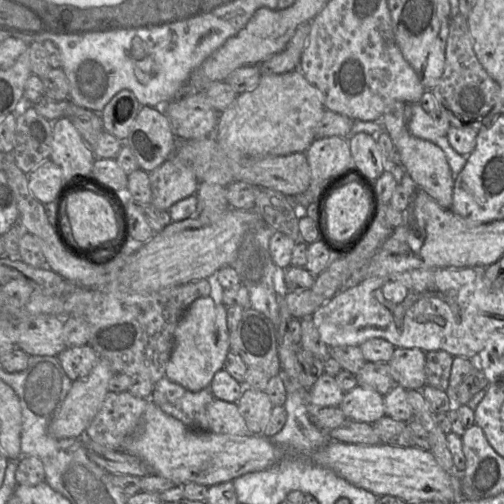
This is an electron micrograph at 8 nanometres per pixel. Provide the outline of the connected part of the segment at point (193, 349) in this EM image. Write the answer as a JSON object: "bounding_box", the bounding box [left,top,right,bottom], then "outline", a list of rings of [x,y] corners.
{"bounding_box":[166,287,230,392],"outline":[[[216,287],[216,294],[214,296],[206,296],[196,299],[192,304],[187,308],[185,313],[183,314],[182,318],[178,322],[175,332],[174,332],[174,346],[173,350],[171,352],[170,359],[166,365],[166,377],[171,380],[172,382],[175,382],[185,389],[197,392],[202,389],[208,388],[212,382],[212,379],[215,375],[215,373],[221,369],[224,368],[224,363],[227,357],[228,352],[230,351],[229,348],[229,329],[227,326],[227,307],[220,301],[220,299],[217,296],[217,287]]]}

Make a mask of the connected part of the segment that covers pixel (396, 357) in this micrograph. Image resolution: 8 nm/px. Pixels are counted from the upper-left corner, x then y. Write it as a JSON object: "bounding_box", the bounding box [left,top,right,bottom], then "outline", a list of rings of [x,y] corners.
{"bounding_box":[390,348,426,390],"outline":[[[395,348],[390,361],[396,385],[406,390],[421,390],[426,385],[426,353],[419,348]]]}

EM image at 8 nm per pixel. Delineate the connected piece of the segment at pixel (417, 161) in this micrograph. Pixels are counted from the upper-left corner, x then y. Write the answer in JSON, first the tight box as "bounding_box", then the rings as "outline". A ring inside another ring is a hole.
{"bounding_box":[381,103,455,209],"outline":[[[408,103],[395,104],[381,117],[381,124],[393,141],[394,148],[400,153],[401,165],[416,183],[418,189],[427,192],[441,207],[451,209],[455,178],[446,155],[435,143],[415,137],[409,132],[405,121],[405,105]]]}

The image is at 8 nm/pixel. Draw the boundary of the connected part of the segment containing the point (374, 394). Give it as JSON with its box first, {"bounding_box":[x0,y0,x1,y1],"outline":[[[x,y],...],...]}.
{"bounding_box":[339,386,386,424],"outline":[[[356,386],[339,405],[347,419],[373,424],[386,415],[384,396],[370,387]]]}

